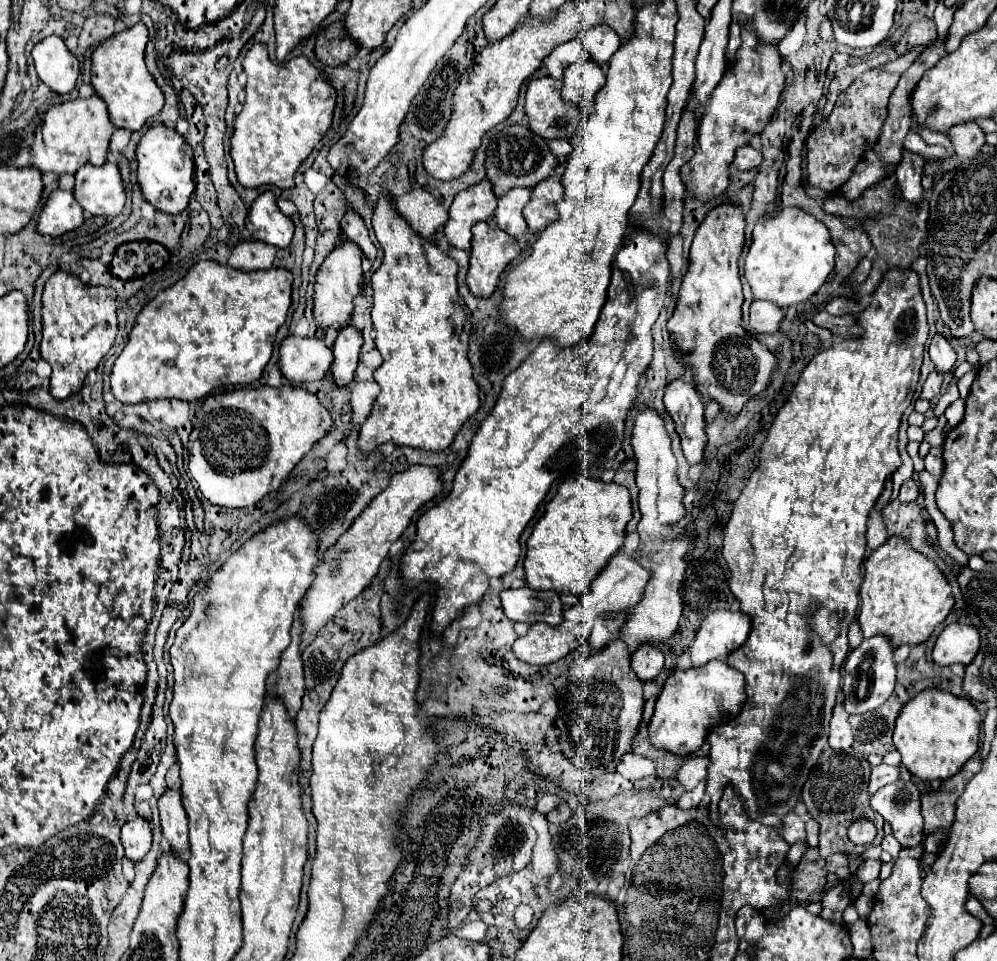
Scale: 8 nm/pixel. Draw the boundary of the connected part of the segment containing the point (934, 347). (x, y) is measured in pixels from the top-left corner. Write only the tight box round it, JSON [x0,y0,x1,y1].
[929,334,955,372]

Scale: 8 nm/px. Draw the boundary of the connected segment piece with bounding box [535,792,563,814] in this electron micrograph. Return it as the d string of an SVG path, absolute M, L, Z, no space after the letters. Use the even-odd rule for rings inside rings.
M541 794L539 798L537 798L537 804L535 804L535 808L541 812L541 814L545 814L547 810L551 810L551 808L555 808L555 806L559 806L563 800L557 796L557 794Z

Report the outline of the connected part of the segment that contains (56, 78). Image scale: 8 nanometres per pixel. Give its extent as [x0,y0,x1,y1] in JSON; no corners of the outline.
[33,36,79,94]

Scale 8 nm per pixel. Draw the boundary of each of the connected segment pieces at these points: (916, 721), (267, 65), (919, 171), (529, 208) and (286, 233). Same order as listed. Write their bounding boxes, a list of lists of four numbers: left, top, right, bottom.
[[893,688,981,780],[231,42,337,190],[895,150,925,206],[523,178,563,234],[247,192,293,248]]

